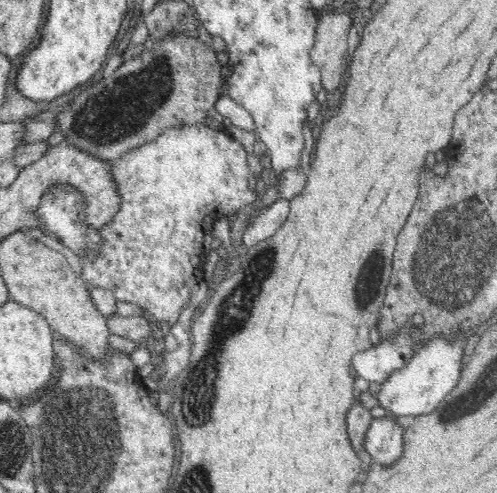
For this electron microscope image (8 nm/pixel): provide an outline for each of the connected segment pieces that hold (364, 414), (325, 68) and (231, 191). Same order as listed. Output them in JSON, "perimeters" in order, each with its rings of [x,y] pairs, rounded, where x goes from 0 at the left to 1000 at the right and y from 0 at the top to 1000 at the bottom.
{"perimeters":[[[[722,815],[710,822],[710,828],[702,834],[696,848],[704,899],[708,899],[712,915],[726,931],[732,953],[740,953],[751,941],[751,931],[736,915],[736,907],[732,907],[734,882],[744,870],[744,860],[748,860],[751,852],[744,832],[730,826]]],[[[668,20],[638,39],[626,122],[644,140],[648,178],[668,187],[684,174],[692,146],[692,116],[700,105],[700,69],[712,43],[694,20]]],[[[414,252],[370,254],[332,262],[314,284],[258,304],[249,316],[221,327],[221,351],[225,351],[225,363],[233,367],[233,383],[239,385],[245,414],[241,414],[241,426],[229,434],[229,442],[201,465],[201,477],[205,477],[201,503],[193,511],[187,511],[187,507],[179,511],[179,507],[169,503],[169,511],[157,515],[163,533],[161,566],[169,570],[177,586],[185,582],[213,584],[213,588],[229,594],[233,609],[264,613],[282,621],[286,631],[322,665],[346,663],[358,653],[358,641],[370,629],[370,617],[382,611],[386,584],[400,572],[398,556],[390,556],[390,548],[394,548],[394,538],[402,535],[404,523],[412,515],[406,503],[406,483],[414,475],[414,458],[437,454],[445,440],[491,422],[493,416],[507,412],[515,404],[513,394],[499,379],[499,357],[503,357],[505,347],[495,323],[495,306],[491,306],[491,298],[483,294],[483,288],[475,286],[457,266],[423,262]]]]}

